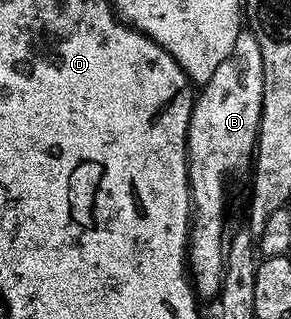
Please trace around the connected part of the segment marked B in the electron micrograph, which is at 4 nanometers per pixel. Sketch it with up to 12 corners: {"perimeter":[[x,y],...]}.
{"perimeter":[[249,29],[187,130],[189,275],[219,294],[227,178],[253,163],[265,93]]}

